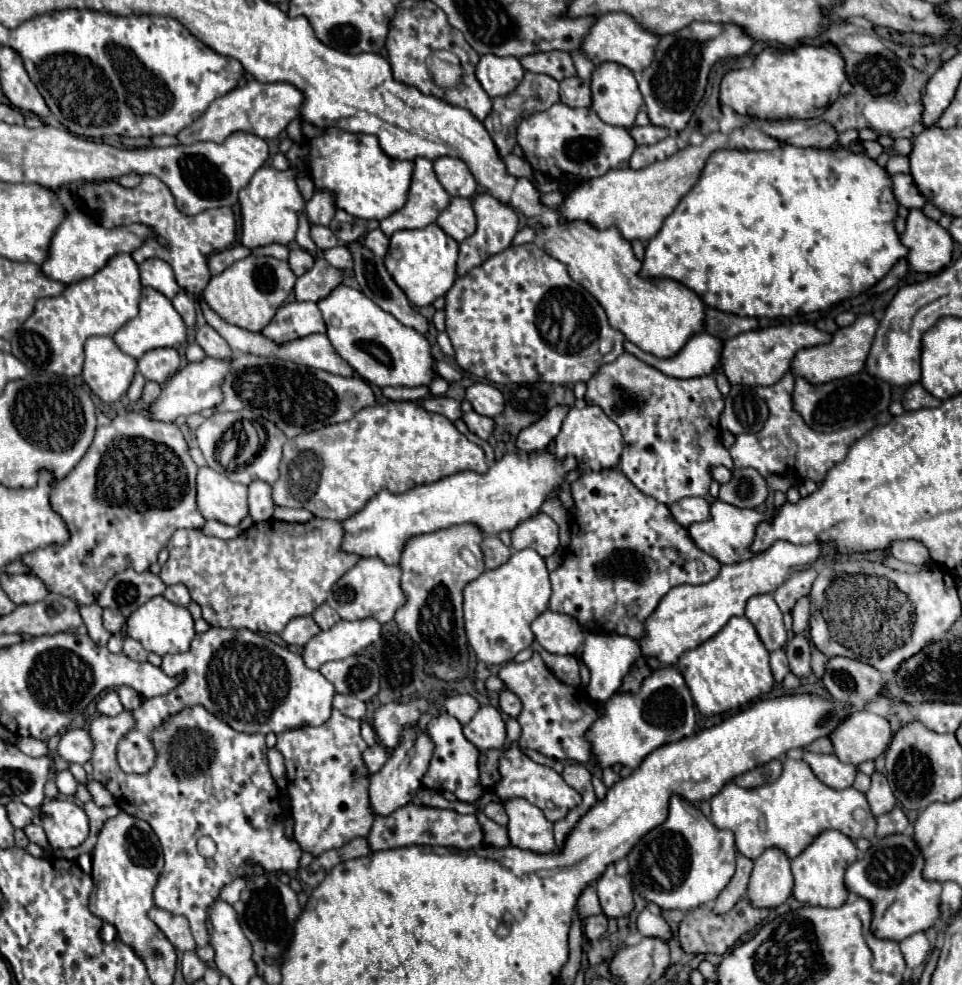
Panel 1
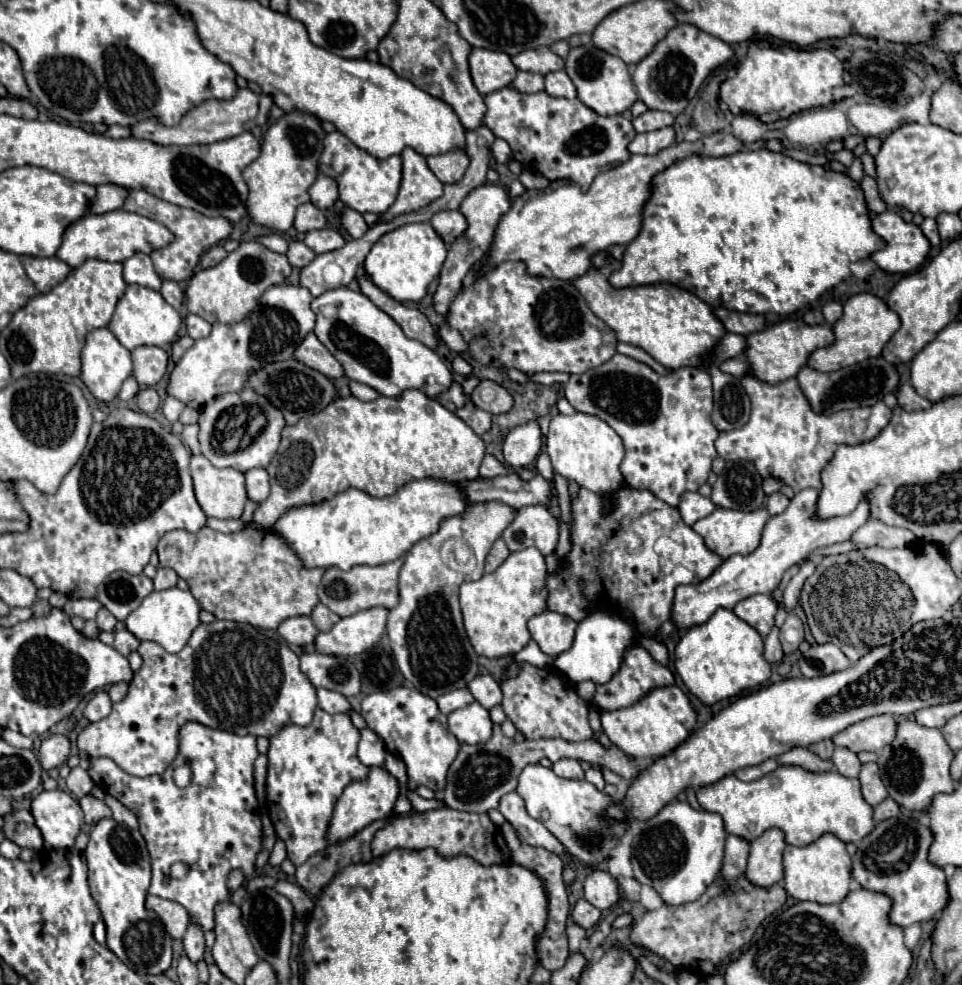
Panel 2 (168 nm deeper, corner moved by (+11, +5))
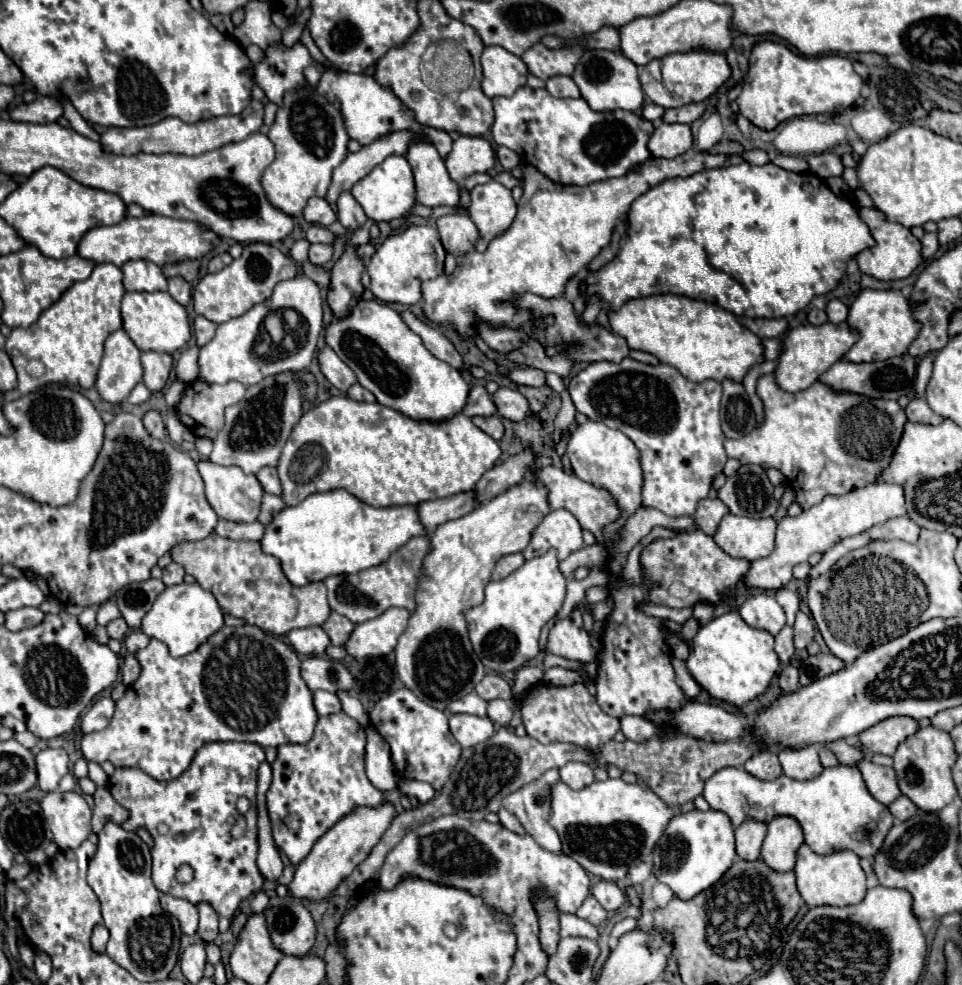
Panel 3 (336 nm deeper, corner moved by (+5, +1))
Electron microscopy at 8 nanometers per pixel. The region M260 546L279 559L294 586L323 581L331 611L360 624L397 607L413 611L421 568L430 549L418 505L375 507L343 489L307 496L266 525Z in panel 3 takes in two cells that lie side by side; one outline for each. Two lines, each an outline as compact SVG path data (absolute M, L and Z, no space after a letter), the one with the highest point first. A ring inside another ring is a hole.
M337 489L311 494L296 506L287 506L275 514L272 522L266 525L260 546L264 552L280 560L284 575L291 584L304 586L310 582L323 581L330 576L354 575L367 568L380 566L414 537L429 537L429 532L420 520L418 505L375 507L350 492Z
M414 537L390 555L387 562L380 566L367 568L354 575L336 575L325 578L323 582L327 588L327 599L331 611L346 616L354 625L372 620L392 607L413 611L416 607L417 580L421 575L422 564L429 549L429 537Z

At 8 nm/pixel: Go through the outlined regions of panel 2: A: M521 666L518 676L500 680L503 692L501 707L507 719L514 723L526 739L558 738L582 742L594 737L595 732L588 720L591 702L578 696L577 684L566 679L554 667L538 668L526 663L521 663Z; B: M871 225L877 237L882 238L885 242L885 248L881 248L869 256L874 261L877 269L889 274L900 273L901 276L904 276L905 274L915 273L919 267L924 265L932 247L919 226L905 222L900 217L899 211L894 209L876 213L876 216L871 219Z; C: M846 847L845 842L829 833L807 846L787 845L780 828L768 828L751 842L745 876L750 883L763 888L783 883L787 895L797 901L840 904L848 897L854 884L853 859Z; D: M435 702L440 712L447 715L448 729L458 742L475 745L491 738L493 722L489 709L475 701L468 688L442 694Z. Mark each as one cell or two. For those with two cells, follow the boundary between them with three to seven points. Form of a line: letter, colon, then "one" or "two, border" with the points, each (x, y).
A: one
B: one
C: two, border (787, 845), (782, 853), (783, 882)
D: two, border (474, 701), (464, 707), (451, 711), (447, 715)

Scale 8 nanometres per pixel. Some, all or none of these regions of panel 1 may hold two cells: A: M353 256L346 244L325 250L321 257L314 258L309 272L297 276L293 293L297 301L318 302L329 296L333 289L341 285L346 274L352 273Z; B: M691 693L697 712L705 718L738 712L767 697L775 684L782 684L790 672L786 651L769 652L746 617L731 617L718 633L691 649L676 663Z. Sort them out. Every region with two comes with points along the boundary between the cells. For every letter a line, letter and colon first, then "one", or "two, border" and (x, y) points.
A: two, border (322, 256), (333, 266), (346, 273)
B: two, border (770, 652), (769, 668), (775, 683)

